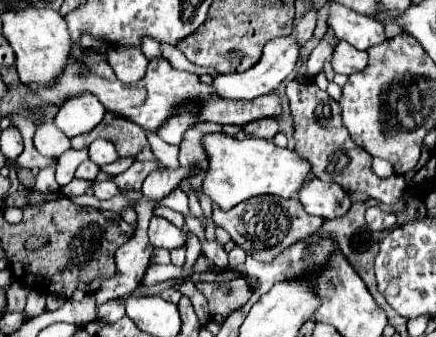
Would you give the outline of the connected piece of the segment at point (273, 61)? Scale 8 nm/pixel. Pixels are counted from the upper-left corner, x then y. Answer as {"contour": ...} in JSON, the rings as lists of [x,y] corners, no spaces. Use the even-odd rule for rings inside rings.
{"contour":[[[280,36],[280,38],[274,38],[270,40],[266,46],[264,46],[264,54],[260,58],[260,62],[256,66],[252,66],[250,70],[246,72],[238,72],[238,74],[224,74],[224,76],[218,76],[212,86],[218,90],[218,94],[222,94],[222,98],[242,98],[242,100],[254,100],[262,94],[268,94],[272,90],[276,90],[282,80],[286,76],[290,76],[290,72],[294,70],[296,66],[296,60],[300,58],[300,46],[298,46],[298,40],[294,36]]]}

